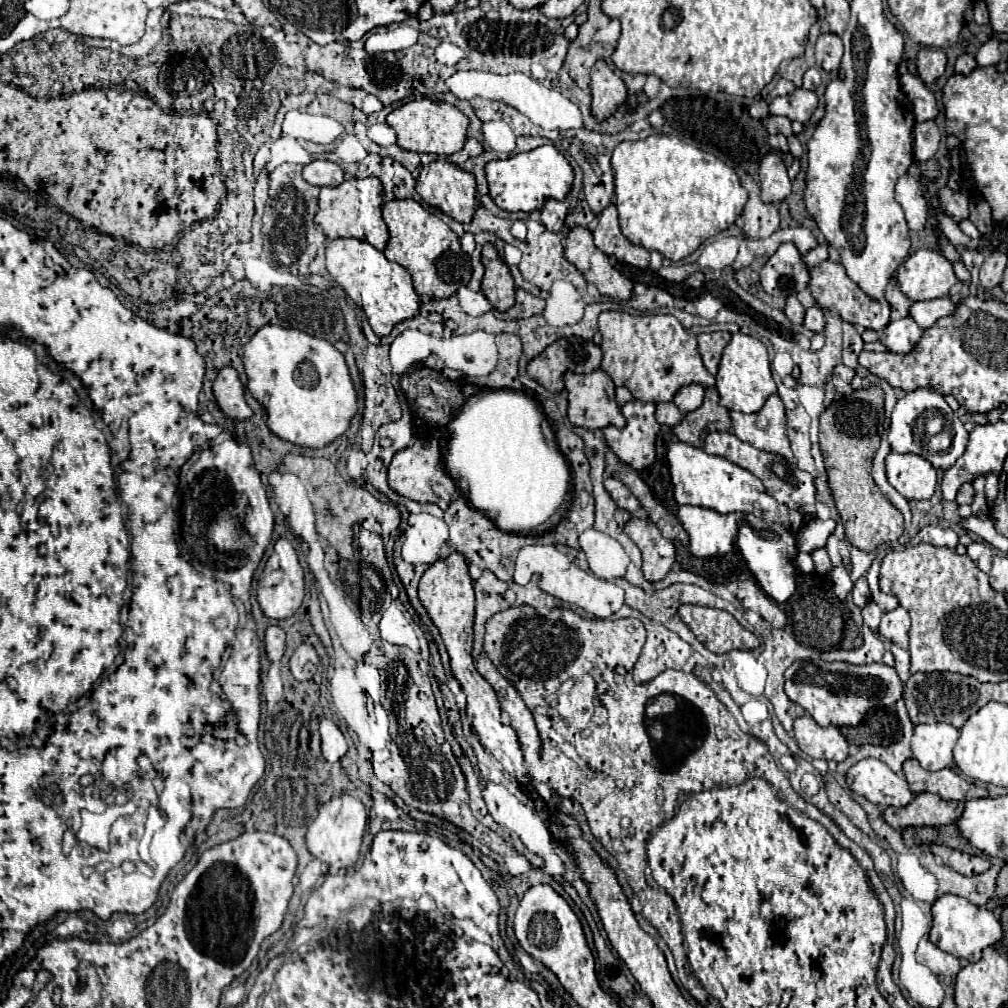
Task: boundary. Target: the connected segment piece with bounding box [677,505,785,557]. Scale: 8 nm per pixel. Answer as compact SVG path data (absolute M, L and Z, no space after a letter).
M681 505L679 511L677 511L677 517L683 525L683 529L687 531L689 535L689 551L695 555L695 557L713 557L713 555L725 555L733 549L733 541L737 537L737 525L741 521L749 523L753 529L773 529L773 531L779 531L783 533L785 529L781 525L775 525L775 523L767 523L755 515L745 515L745 513L727 513L727 515L721 515L713 509L707 509L707 507L693 507L693 505Z

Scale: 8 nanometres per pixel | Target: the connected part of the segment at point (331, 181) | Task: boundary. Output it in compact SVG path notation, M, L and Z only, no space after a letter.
M327 159L311 161L309 165L305 165L301 177L307 183L319 185L319 187L323 187L323 185L325 187L337 187L337 185L341 185L345 181L341 167L337 163L333 163L333 161L327 161Z

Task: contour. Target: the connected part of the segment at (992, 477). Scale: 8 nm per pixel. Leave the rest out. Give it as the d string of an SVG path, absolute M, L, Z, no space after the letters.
M989 473L989 477L985 479L985 497L987 497L987 503L991 505L991 509L993 509L995 497L997 497L997 483L999 483L997 475L995 473Z

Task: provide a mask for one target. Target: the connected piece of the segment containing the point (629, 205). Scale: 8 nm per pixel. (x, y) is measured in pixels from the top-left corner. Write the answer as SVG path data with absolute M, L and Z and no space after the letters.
M657 133L643 141L619 143L613 151L611 167L615 173L615 205L623 235L647 251L659 251L673 263L689 257L705 239L729 229L747 201L747 193L741 189L739 177L731 167L719 157L691 147L673 135Z

